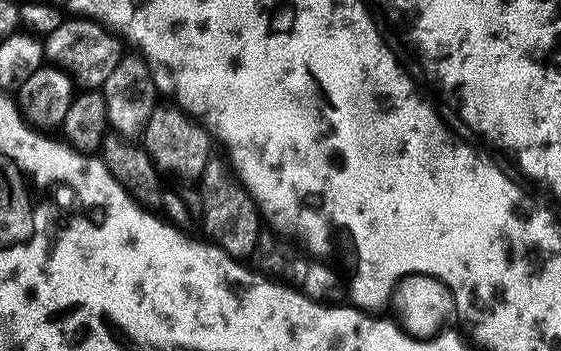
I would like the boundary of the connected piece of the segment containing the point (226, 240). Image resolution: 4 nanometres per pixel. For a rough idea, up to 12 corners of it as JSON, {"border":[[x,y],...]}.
{"border":[[218,158],[200,181],[205,239],[245,261],[264,221]]}

